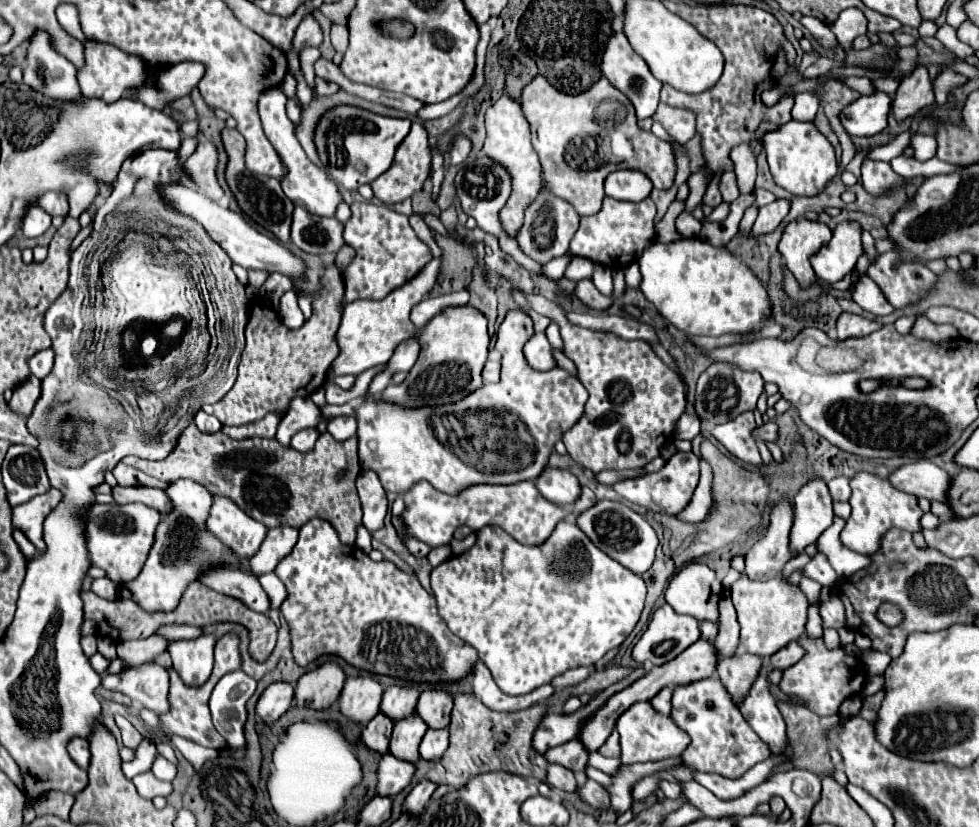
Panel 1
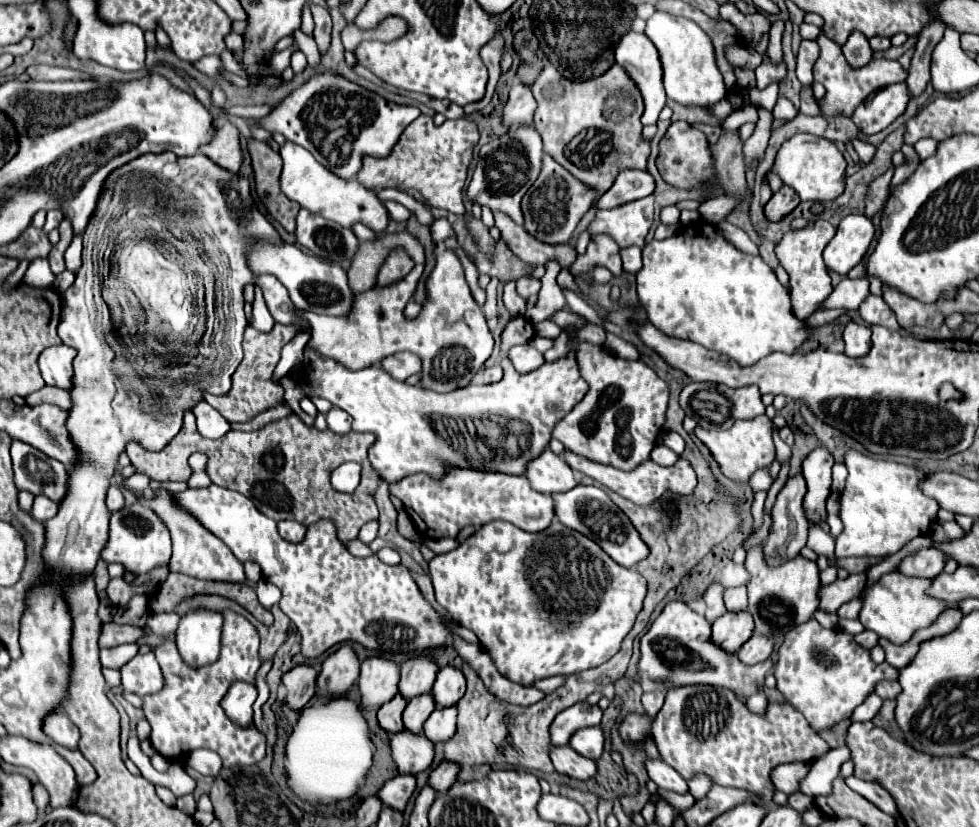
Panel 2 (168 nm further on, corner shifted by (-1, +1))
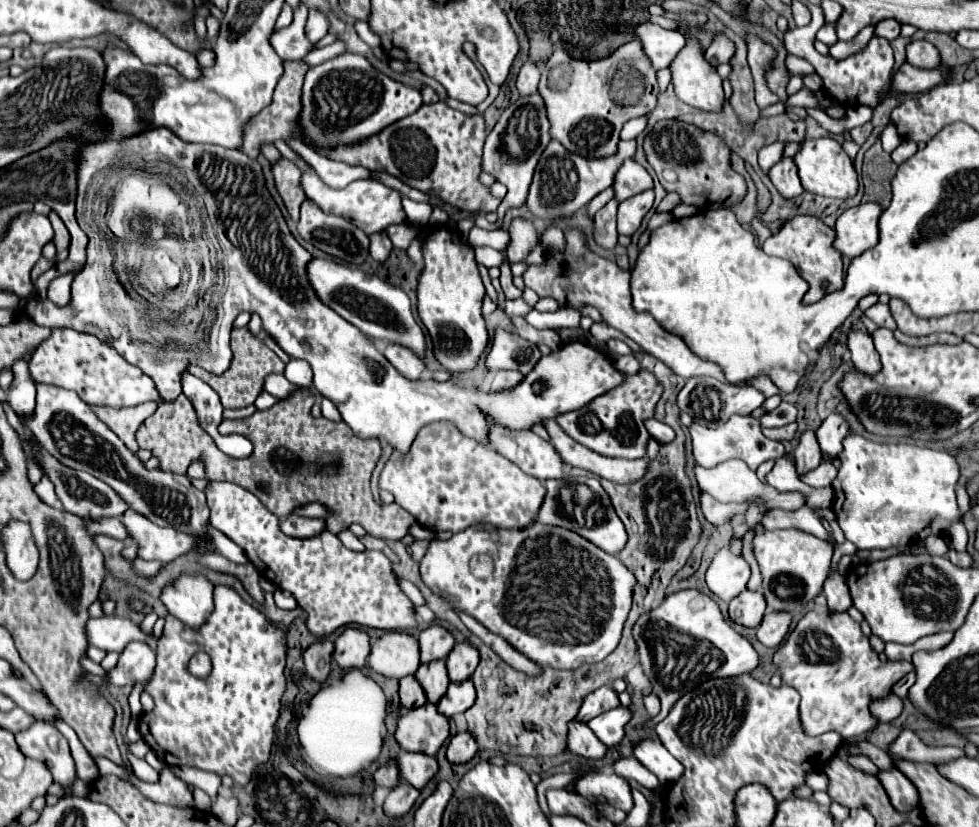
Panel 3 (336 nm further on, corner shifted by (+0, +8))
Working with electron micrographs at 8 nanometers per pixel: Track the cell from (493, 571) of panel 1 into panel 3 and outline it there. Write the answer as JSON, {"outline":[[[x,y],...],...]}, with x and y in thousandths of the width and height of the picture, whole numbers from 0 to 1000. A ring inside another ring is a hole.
{"outline":[[[484,635],[464,644],[458,654],[441,652],[429,678],[429,698],[435,710],[462,734],[486,746],[545,802],[566,809],[588,809],[594,802],[611,802],[623,792],[633,775],[648,712],[648,695],[631,674],[617,669],[603,654],[586,647],[586,642],[554,635],[537,640],[496,640]],[[576,703],[582,703],[582,715],[574,707]]]}

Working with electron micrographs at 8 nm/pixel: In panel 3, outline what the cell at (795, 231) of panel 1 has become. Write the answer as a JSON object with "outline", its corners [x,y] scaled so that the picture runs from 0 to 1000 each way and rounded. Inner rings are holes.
{"outline":[[[815,260],[811,265],[805,265],[799,270],[799,274],[780,291],[778,301],[784,308],[797,311],[797,313],[805,313],[807,318],[811,318],[811,323],[815,325],[815,330],[825,340],[827,349],[825,349],[825,366],[834,366],[838,364],[842,357],[856,352],[862,347],[862,325],[860,325],[860,306],[852,299],[852,289],[854,282],[852,277],[848,277],[846,272],[842,272],[836,262],[827,262],[827,260]]]}

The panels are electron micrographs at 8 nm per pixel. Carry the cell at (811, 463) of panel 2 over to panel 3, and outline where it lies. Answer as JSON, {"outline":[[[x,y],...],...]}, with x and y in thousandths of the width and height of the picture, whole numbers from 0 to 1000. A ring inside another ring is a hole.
{"outline":[[[846,502],[834,521],[836,536],[842,550],[856,550],[860,545],[860,531],[868,524],[868,511],[860,502]]]}

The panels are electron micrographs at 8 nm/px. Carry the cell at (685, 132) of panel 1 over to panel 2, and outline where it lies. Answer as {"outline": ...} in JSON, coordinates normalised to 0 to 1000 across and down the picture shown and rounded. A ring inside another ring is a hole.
{"outline":[[[687,148],[679,162],[679,167],[673,174],[675,189],[671,193],[671,203],[679,220],[692,225],[692,227],[706,227],[712,225],[714,220],[726,215],[726,184],[724,174],[718,160],[712,160],[708,152],[702,148]]]}

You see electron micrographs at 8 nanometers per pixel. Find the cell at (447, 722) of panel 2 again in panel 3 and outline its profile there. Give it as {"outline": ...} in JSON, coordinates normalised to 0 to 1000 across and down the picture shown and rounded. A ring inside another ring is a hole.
{"outline":[[[476,821],[472,826],[460,826],[458,836],[451,840],[447,857],[451,857],[454,865],[462,867],[466,862],[474,862],[476,857],[480,857],[486,848],[486,833],[482,821]]]}

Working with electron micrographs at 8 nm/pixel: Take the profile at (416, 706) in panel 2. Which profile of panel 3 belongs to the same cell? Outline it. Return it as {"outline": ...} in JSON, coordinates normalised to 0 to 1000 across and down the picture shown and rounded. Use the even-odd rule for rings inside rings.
{"outline":[[[443,797],[443,799],[431,802],[423,816],[431,826],[431,831],[435,831],[437,850],[447,850],[460,826],[458,811],[456,811],[456,797]]]}

